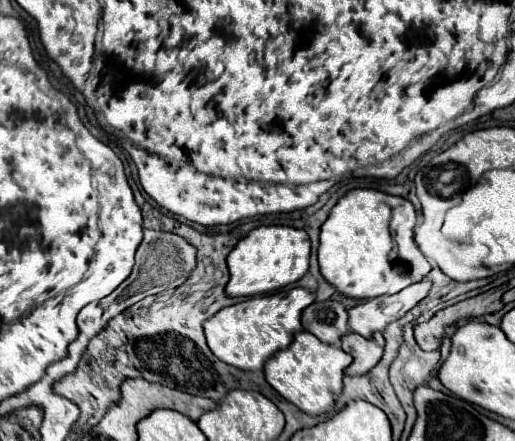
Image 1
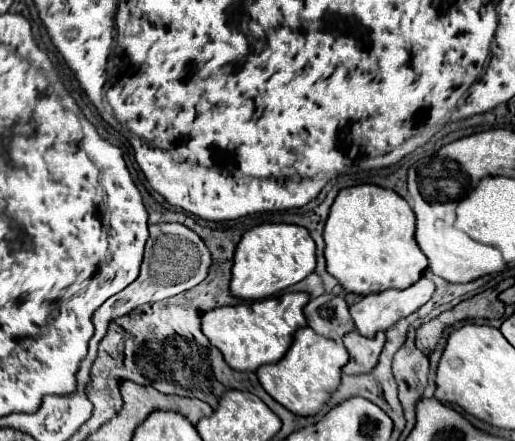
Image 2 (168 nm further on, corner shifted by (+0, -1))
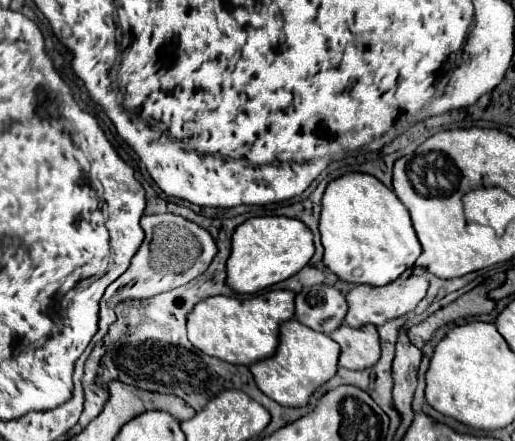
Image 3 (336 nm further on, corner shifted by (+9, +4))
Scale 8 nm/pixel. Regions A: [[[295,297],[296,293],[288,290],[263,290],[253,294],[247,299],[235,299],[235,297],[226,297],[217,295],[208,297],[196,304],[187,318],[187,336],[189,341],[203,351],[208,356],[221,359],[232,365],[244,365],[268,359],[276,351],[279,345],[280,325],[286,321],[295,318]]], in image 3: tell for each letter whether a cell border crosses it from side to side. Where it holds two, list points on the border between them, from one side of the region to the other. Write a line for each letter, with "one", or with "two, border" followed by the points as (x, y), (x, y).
A: one

